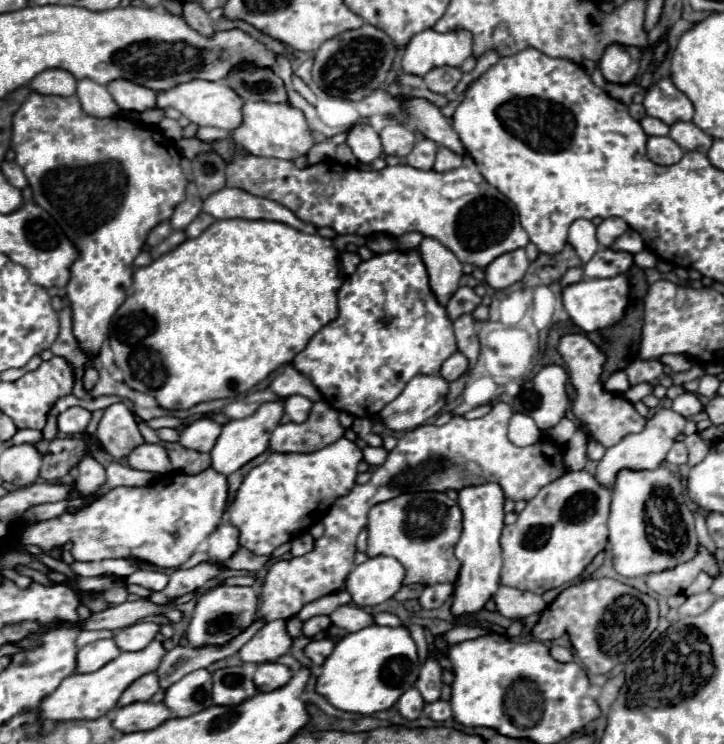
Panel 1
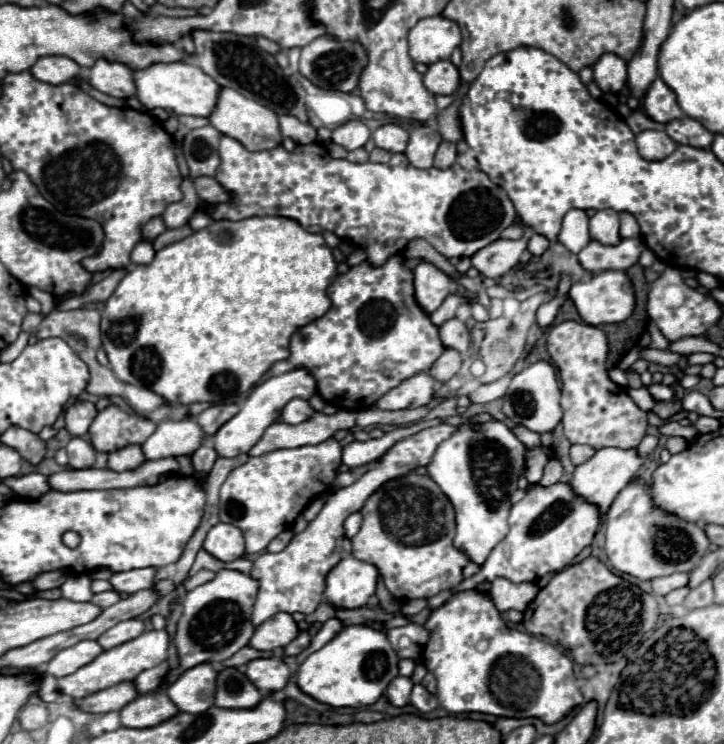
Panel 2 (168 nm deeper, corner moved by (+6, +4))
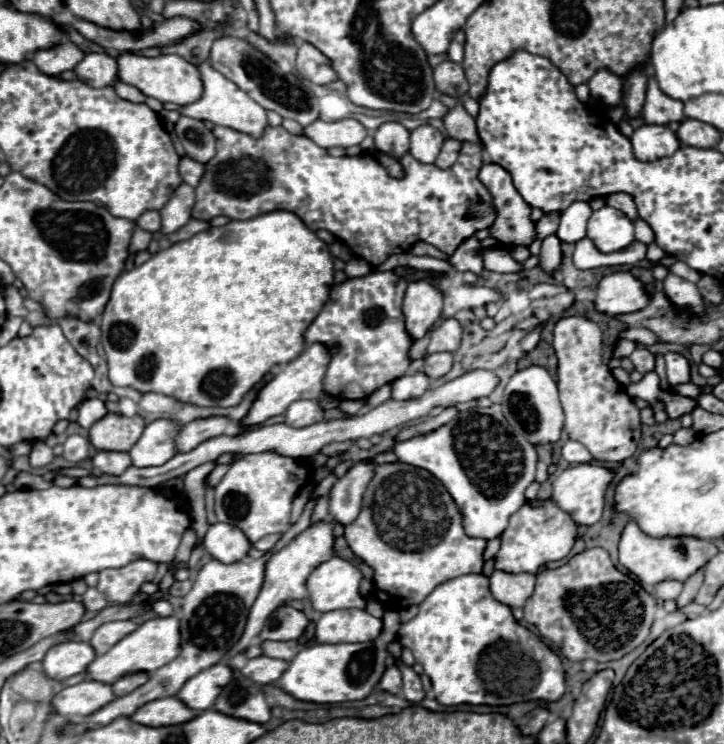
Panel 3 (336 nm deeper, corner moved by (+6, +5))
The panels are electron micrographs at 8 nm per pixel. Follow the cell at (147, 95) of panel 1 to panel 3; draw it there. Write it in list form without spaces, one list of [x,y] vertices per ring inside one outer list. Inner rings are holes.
[[[90,52],[78,62],[78,68],[74,68],[76,76],[90,84],[92,88],[104,88],[112,86],[116,82],[116,60],[104,52]]]

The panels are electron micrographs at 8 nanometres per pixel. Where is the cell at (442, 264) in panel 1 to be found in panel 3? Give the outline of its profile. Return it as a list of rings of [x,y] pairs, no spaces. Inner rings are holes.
[[[426,280],[410,282],[402,312],[406,318],[406,332],[410,332],[412,340],[420,340],[442,314],[442,290]]]

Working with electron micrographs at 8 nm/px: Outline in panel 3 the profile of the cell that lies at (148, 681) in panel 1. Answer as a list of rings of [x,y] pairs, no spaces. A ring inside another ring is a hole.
[[[84,680],[74,686],[62,688],[54,698],[52,698],[52,708],[60,716],[88,716],[102,706],[106,706],[110,700],[114,700],[112,686],[102,684],[96,680]]]

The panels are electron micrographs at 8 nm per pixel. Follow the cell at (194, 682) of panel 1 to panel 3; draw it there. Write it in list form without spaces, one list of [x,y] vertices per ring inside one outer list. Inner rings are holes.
[[[214,664],[202,672],[198,672],[194,678],[190,678],[182,690],[178,692],[178,698],[192,710],[204,712],[214,706],[214,700],[218,698],[218,692],[232,680],[232,668],[228,664]]]

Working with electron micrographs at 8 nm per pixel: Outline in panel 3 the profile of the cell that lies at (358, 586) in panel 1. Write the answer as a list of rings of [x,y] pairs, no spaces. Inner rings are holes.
[[[332,556],[330,560],[326,560],[318,568],[314,568],[314,572],[310,574],[310,580],[306,584],[312,608],[318,612],[332,612],[332,610],[340,610],[340,608],[364,608],[366,602],[358,592],[360,580],[362,580],[362,574],[356,566],[352,566],[344,558]]]

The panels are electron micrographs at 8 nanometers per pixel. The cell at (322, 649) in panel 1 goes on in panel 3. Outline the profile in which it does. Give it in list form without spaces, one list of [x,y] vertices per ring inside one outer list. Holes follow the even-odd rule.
[[[264,640],[262,642],[262,652],[264,656],[270,658],[280,658],[280,660],[292,660],[298,652],[300,652],[300,644],[296,640],[290,642],[272,642],[272,640]]]

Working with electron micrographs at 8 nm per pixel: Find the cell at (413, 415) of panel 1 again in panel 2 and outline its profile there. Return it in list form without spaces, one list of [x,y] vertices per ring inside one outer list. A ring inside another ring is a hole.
[[[416,373],[402,381],[398,387],[390,389],[384,397],[378,399],[376,407],[386,411],[398,411],[408,407],[426,405],[434,395],[434,377],[428,373]]]

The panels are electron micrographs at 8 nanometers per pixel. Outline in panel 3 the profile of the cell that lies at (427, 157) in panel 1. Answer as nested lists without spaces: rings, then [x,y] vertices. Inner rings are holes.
[[[430,124],[418,126],[410,132],[410,154],[424,164],[432,164],[442,148],[442,142],[444,136],[436,128]]]

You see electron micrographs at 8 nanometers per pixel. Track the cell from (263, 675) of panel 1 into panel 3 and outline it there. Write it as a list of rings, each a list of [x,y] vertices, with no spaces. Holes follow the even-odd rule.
[[[258,656],[258,658],[252,658],[252,660],[246,662],[246,666],[242,668],[242,674],[246,678],[254,680],[256,684],[274,684],[286,668],[288,668],[286,660]]]

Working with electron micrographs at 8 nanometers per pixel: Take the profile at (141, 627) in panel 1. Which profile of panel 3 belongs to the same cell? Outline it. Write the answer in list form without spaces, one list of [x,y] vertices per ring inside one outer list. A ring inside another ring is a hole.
[[[120,620],[120,622],[106,622],[102,624],[92,640],[90,640],[90,646],[94,648],[96,654],[104,654],[108,652],[118,640],[122,640],[124,636],[128,636],[130,632],[134,632],[138,626],[132,622],[132,620]]]

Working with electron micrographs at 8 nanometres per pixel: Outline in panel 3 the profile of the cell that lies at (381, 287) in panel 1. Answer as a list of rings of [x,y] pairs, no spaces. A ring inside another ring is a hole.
[[[370,272],[364,278],[346,280],[340,286],[334,286],[330,292],[330,300],[324,304],[322,312],[316,316],[316,320],[306,330],[304,338],[306,342],[322,342],[322,344],[340,344],[338,350],[334,350],[332,360],[326,370],[324,378],[324,392],[340,398],[340,400],[362,400],[368,398],[374,390],[380,386],[400,378],[408,364],[408,348],[412,344],[412,338],[404,330],[404,316],[402,316],[402,298],[408,282],[404,278],[394,276],[392,272]]]

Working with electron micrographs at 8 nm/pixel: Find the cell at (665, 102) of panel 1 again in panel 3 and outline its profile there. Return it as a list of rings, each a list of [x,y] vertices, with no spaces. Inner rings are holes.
[[[648,76],[648,90],[646,90],[646,102],[642,110],[642,118],[646,124],[670,124],[670,122],[682,122],[682,102],[666,96],[656,78]]]

